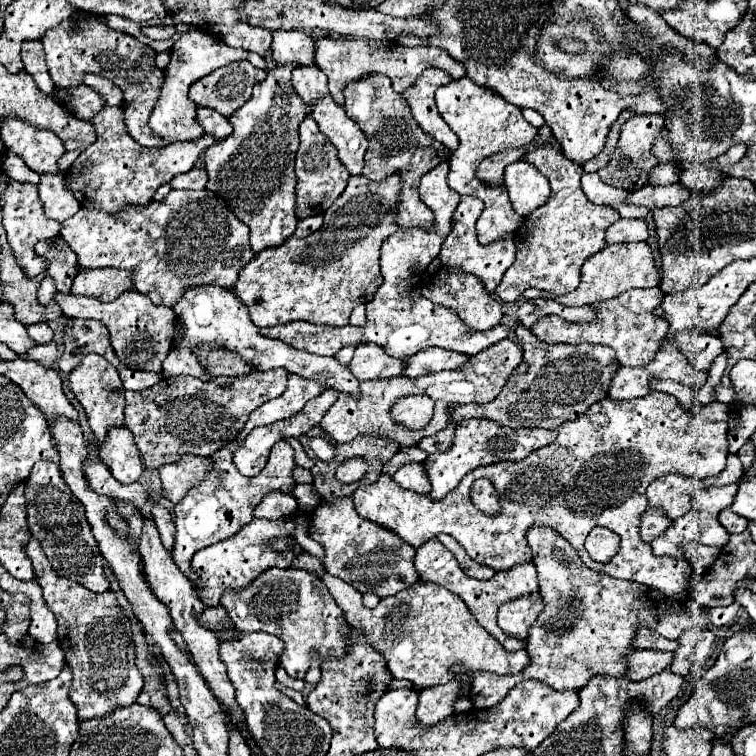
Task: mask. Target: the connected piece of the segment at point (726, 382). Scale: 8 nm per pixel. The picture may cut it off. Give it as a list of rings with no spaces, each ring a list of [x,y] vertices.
[[[724,372],[720,384],[714,388],[714,394],[716,394],[716,402],[724,402],[728,404],[730,400],[734,400],[734,390],[732,390],[732,384],[730,384],[730,378],[728,374]]]

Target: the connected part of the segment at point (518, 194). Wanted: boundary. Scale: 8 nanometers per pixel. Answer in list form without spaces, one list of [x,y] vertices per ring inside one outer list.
[[[514,162],[504,170],[504,182],[510,194],[512,208],[520,216],[528,216],[532,210],[542,206],[550,196],[548,180],[528,162]]]

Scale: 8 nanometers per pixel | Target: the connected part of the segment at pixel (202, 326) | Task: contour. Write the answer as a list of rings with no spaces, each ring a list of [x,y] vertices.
[[[202,284],[198,288],[188,288],[186,294],[182,296],[182,300],[174,306],[174,312],[182,320],[182,324],[186,328],[186,336],[184,336],[182,344],[178,348],[172,348],[172,352],[164,360],[162,374],[166,378],[190,374],[190,376],[196,376],[202,380],[210,380],[212,376],[208,376],[204,372],[196,354],[192,352],[192,346],[200,344],[200,342],[208,342],[208,344],[218,344],[228,350],[234,350],[244,362],[250,362],[260,372],[284,368],[288,372],[296,372],[302,378],[322,384],[322,388],[334,388],[334,390],[346,392],[350,396],[360,396],[358,378],[354,378],[354,374],[350,374],[350,368],[340,364],[336,358],[324,358],[324,356],[316,356],[316,354],[310,354],[304,350],[294,350],[294,348],[282,344],[280,340],[262,336],[258,332],[258,328],[252,324],[248,308],[242,302],[238,302],[238,298],[234,296],[232,290],[218,288],[216,284]]]

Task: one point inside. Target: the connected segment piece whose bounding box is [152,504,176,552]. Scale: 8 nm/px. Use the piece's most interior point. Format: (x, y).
(161, 516)

